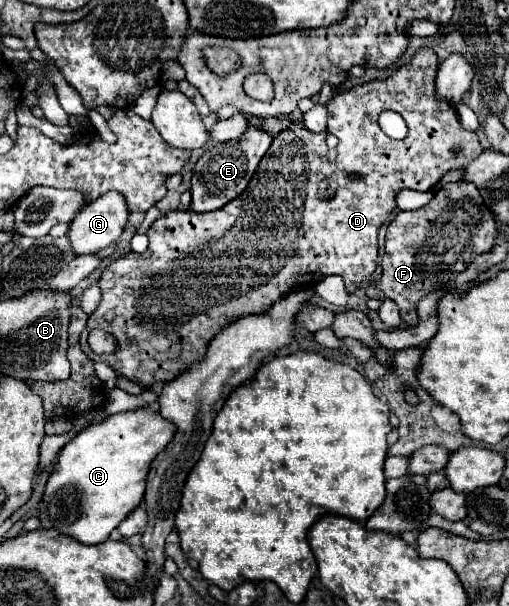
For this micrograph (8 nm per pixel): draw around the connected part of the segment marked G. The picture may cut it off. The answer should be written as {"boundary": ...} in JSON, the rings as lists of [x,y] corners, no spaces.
{"boundary":[[[106,192],[104,196],[100,196],[98,200],[86,204],[70,222],[70,228],[66,232],[70,246],[74,250],[76,256],[82,254],[96,254],[102,248],[114,244],[118,240],[118,236],[122,234],[124,226],[128,220],[128,208],[126,208],[126,200],[124,196],[120,196],[120,192]]]}

